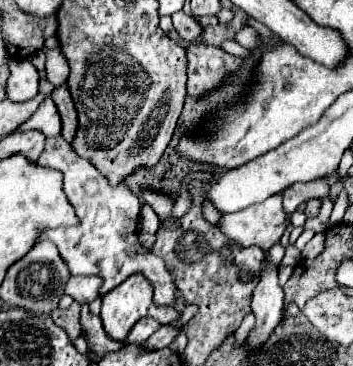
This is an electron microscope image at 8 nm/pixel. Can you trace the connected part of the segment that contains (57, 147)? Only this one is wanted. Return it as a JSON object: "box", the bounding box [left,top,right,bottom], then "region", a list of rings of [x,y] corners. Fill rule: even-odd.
{"box":[37,136,177,306],"region":[[[61,136],[47,138],[45,152],[41,152],[37,164],[45,168],[55,168],[63,174],[63,190],[79,218],[77,226],[53,228],[43,232],[49,240],[53,240],[59,246],[59,254],[65,260],[69,272],[73,276],[75,274],[99,276],[103,280],[99,288],[99,296],[107,294],[111,288],[115,288],[129,276],[143,274],[153,284],[155,302],[163,306],[171,306],[175,300],[177,288],[171,280],[169,270],[165,268],[165,262],[153,256],[151,252],[147,252],[137,238],[139,200],[131,194],[131,190],[125,184],[109,186],[107,180],[99,174],[99,170],[93,164],[89,164],[89,160],[77,156]],[[89,180],[97,182],[97,194],[93,196],[85,192],[85,184]]]}

